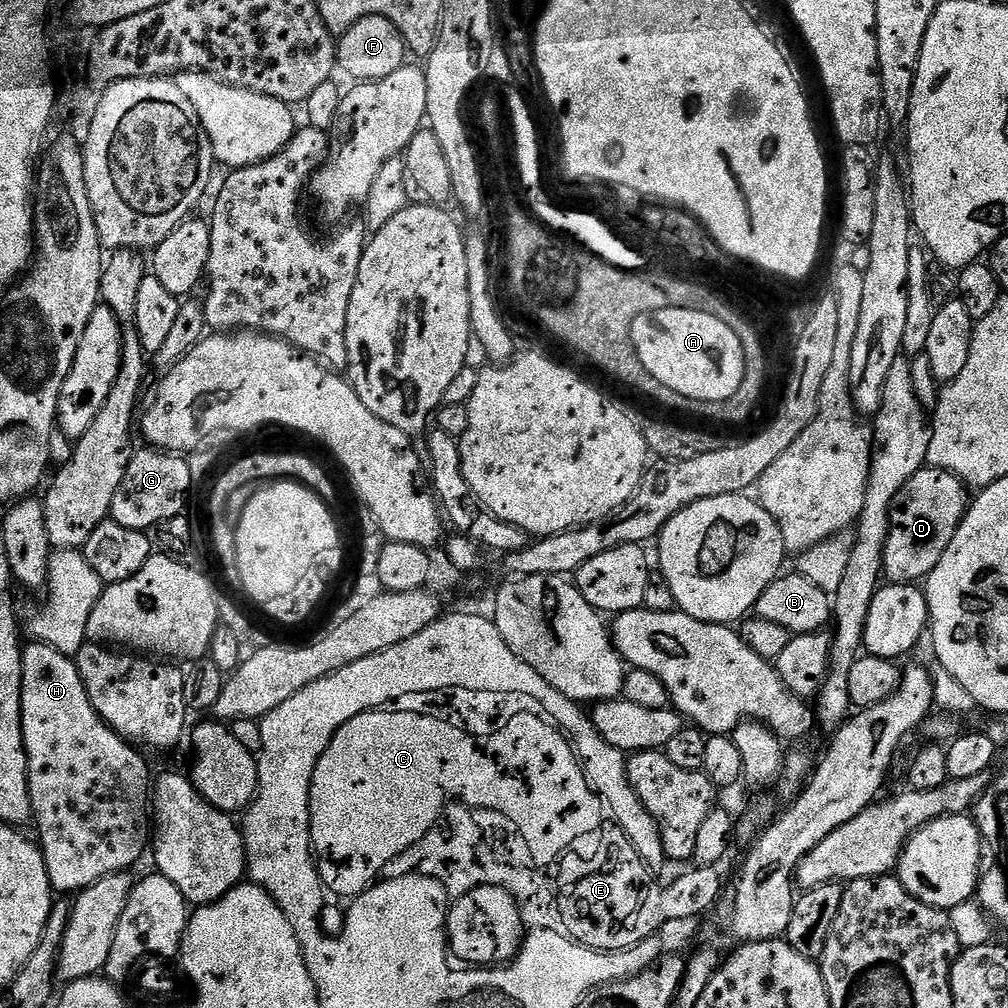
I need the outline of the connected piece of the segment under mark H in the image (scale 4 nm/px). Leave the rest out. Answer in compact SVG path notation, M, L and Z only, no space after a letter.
M39 642L25 643L23 645L24 657L24 685L22 686L22 730L24 731L24 749L28 755L28 785L30 786L30 798L32 799L32 810L37 817L56 816L60 812L60 820L35 821L36 828L40 831L38 835L38 847L44 856L47 866L47 874L51 880L52 889L60 894L72 892L76 894L88 888L94 882L109 876L112 873L127 871L131 865L136 863L140 856L150 844L150 775L148 776L148 764L139 756L137 751L127 740L123 740L113 728L94 710L90 698L86 694L86 686L76 669L75 659L62 654L54 646Z

